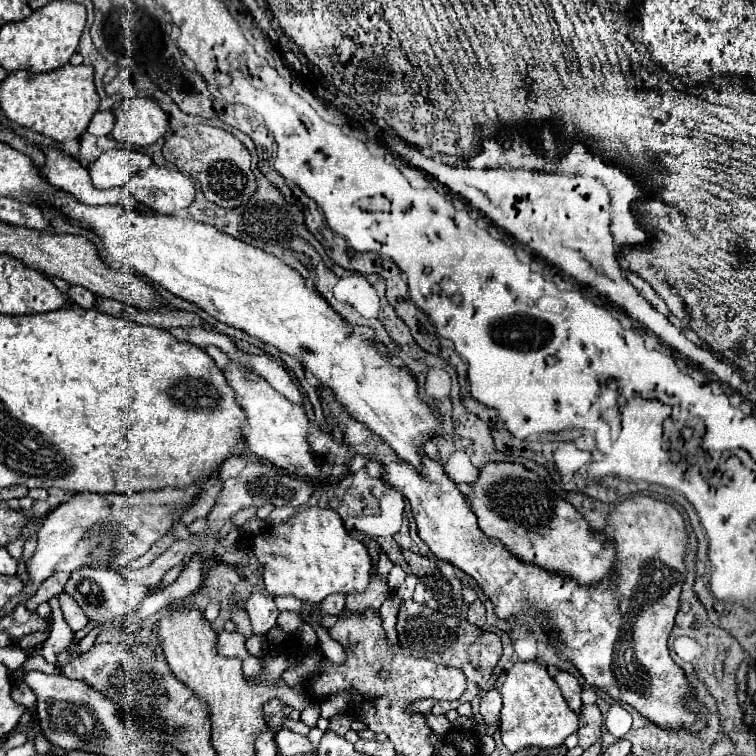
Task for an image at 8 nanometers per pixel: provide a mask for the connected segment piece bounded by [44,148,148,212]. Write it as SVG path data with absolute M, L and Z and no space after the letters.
M44 148L44 152L46 152L46 166L44 166L44 176L46 176L46 180L48 180L54 188L58 188L58 190L62 190L62 192L70 192L78 202L82 202L82 204L92 204L92 206L96 206L96 204L122 204L122 206L128 208L128 210L144 210L144 212L148 212L148 210L142 208L140 204L136 204L134 198L132 198L124 188L108 188L108 190L98 190L98 188L94 188L92 182L90 182L88 170L86 170L78 160L74 160L72 156L68 156L68 154L64 154L64 152L48 150L48 148Z

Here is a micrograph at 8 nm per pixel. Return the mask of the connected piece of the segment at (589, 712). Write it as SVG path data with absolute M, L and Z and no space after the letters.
M596 704L592 706L582 706L580 710L580 728L578 728L578 738L580 746L588 748L596 740L600 740L600 726L602 726L602 716Z

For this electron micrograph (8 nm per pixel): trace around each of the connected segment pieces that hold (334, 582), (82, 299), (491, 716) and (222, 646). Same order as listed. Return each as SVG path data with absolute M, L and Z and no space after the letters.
M314 506L296 512L284 524L264 530L254 538L254 554L264 566L264 584L268 594L292 594L312 604L320 604L334 592L362 592L368 586L372 572L366 546L346 532L338 512L330 508Z
M72 286L68 294L70 294L72 302L76 302L78 306L82 306L82 308L94 308L96 294L92 294L88 288L82 288L82 286Z
M492 688L490 692L486 692L486 696L480 700L480 714L488 724L496 724L498 716L500 716L500 708L502 708L502 696L498 688Z
M220 632L218 636L218 652L222 656L236 656L236 658L248 658L250 654L246 652L246 636L240 632Z

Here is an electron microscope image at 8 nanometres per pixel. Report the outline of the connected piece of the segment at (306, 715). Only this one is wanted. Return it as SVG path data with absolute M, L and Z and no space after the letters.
M311 703L305 710L301 712L301 721L311 728L316 726L316 723L320 717L319 704Z

